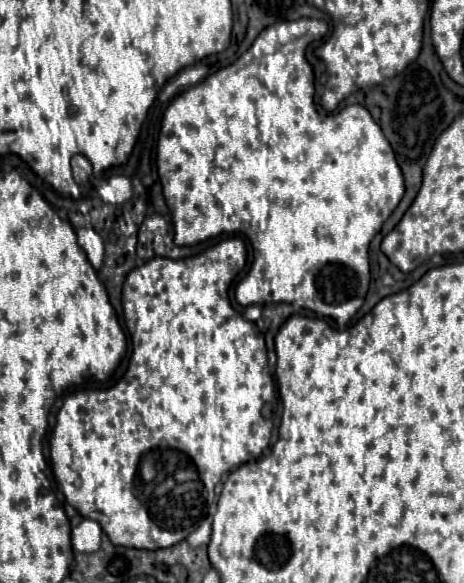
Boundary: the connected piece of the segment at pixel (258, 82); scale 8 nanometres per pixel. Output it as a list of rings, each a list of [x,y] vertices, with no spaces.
[[[300,18],[300,20],[284,20],[276,22],[268,28],[264,28],[252,46],[230,66],[220,68],[218,72],[210,74],[204,78],[200,84],[190,86],[188,90],[180,92],[170,106],[164,112],[162,126],[160,126],[160,136],[158,136],[158,154],[156,154],[156,166],[158,166],[158,178],[162,184],[162,192],[166,198],[166,206],[172,214],[174,222],[174,242],[178,246],[192,246],[198,242],[204,242],[208,238],[214,238],[218,234],[226,232],[240,232],[244,234],[252,248],[254,248],[254,262],[248,270],[248,274],[238,282],[236,286],[236,300],[242,306],[250,304],[278,304],[278,302],[290,302],[298,304],[310,312],[314,312],[320,318],[330,320],[336,326],[346,326],[358,308],[364,302],[364,296],[368,292],[370,284],[370,264],[368,264],[368,246],[374,234],[380,230],[380,226],[388,220],[392,210],[398,206],[400,198],[404,196],[404,178],[402,172],[396,164],[396,158],[392,154],[392,148],[382,134],[380,126],[372,120],[370,112],[360,106],[360,104],[350,104],[334,114],[318,114],[314,108],[314,74],[312,66],[304,58],[304,50],[310,42],[320,40],[328,32],[328,24],[324,20],[314,20],[314,18]]]

